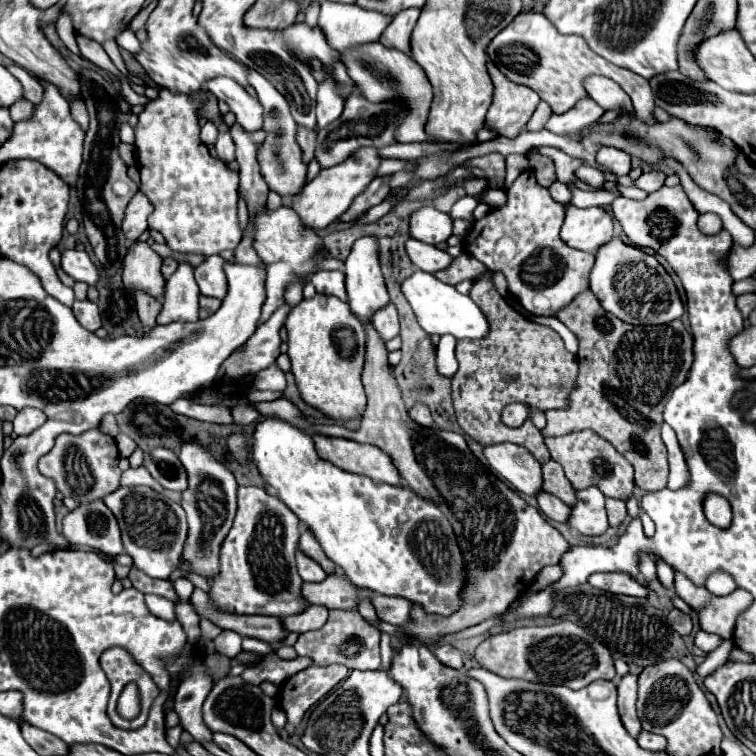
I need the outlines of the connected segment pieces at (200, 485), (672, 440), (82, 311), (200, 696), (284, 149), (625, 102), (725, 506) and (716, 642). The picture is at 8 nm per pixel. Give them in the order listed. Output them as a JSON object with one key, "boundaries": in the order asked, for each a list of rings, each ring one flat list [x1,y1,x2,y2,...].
{"boundaries":[[[187,441,181,445,179,459,189,475,189,487,187,491,183,491,181,503,189,521,189,537,183,549,183,557,193,565,193,573,211,575,219,569,219,545,229,533,235,519,239,485,233,473,223,463,219,463,203,445,195,441]],[[663,423,661,437,663,437,663,443,665,443,667,453,669,453,669,483,667,483,667,489,683,489,689,483,691,473,687,471,687,461,685,461,681,447,679,447,677,435,667,423]],[[75,301,73,303,73,313,77,317,77,321,89,329,89,331,97,331,101,327,101,315,99,315,99,309,95,303,91,301]],[[195,667,189,677,183,681,183,685,179,685,177,695,175,695,175,711,181,719,181,725,185,731,189,731,193,735,195,741,199,743,207,743,211,741,211,731,207,729,207,725,203,723,201,717,201,705,205,701,205,697,209,695,213,683,209,673,205,671,205,667]],[[251,71,249,73,249,83,257,91,257,99,263,105,263,111,265,111,263,131,267,133,267,137,259,145,259,151,257,151,261,175,263,175,265,183,269,185,269,189,279,193,281,197,297,195,305,187,307,165,303,161,303,151,301,151,301,147,297,143,297,123,293,121,293,117,289,113,289,103,285,101,285,97,267,79,263,79,263,75]],[[593,75,585,79,585,89,589,97,599,103,603,109,623,109,627,115,633,115,633,105,627,93,619,87,619,83,611,79,603,79,599,75]],[[707,493,703,499,703,509,705,517,717,525,717,527,727,527,731,523,731,505,723,495]],[[697,631,695,635,695,645,703,651,703,653,711,653,713,649,717,649,723,643,723,639,719,639,719,635,711,635,707,631]]]}

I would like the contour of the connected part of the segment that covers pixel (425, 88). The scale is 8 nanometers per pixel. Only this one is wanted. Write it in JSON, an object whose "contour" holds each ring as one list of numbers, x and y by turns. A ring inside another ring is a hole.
{"contour":[[375,41,375,43,367,43,367,45,361,45,361,47,351,49,351,51,343,51,343,63,345,63,347,73,353,79,353,83,357,83,361,87,363,95,369,101,387,101,387,99,397,99,397,97,405,99,405,103,409,107,409,115,399,125,399,129,395,133,395,139,399,143,427,141,429,139,425,135,423,127,427,121,433,93,431,93,431,83,425,77,425,71,413,59,409,59,401,51,385,49,381,43]]}

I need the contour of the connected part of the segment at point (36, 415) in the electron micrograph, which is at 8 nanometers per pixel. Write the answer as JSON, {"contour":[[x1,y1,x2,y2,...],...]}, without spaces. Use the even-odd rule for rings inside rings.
{"contour":[[25,407,23,411,17,413,17,417,13,419,15,425,15,433,17,435,27,435,33,429,41,427,47,421,47,415,43,415,41,411,35,411,35,407]]}

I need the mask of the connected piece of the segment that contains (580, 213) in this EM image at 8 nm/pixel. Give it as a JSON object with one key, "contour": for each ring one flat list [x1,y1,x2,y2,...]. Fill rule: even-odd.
{"contour":[[571,203,565,205,565,221,561,239,579,251,597,253,597,249,613,237,611,215,601,207,579,209]]}

